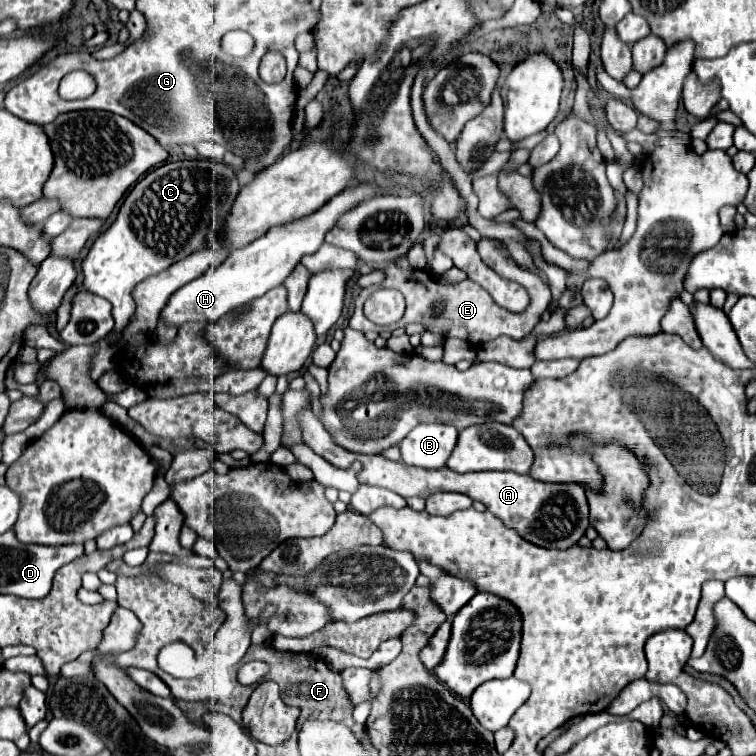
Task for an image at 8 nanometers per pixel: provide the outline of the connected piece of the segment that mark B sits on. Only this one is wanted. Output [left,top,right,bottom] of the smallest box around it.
[400,423,458,469]

